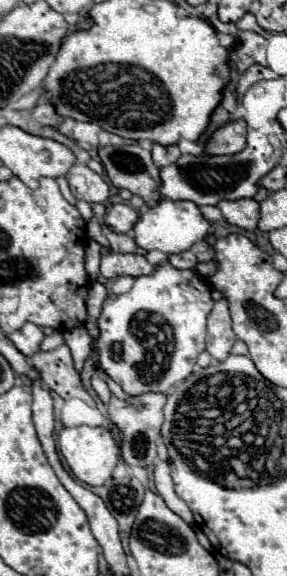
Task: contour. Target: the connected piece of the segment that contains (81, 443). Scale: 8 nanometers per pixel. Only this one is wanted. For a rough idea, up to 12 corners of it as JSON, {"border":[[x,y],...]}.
{"border":[[62,428],[60,452],[90,486],[110,480],[120,448],[106,428]]}

